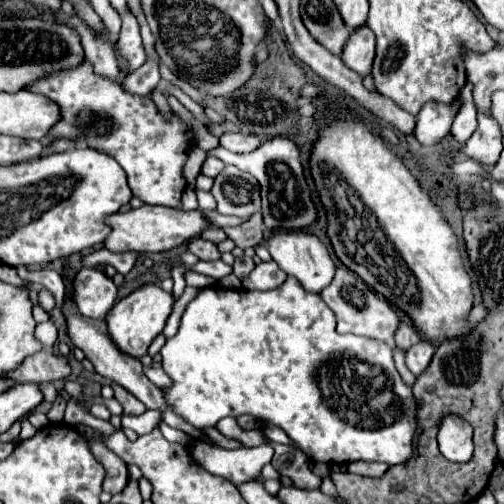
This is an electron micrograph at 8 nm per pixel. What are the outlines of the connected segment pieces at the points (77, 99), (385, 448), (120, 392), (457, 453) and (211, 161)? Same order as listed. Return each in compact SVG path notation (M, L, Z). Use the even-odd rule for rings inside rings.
M84 60L80 66L76 66L72 70L56 72L56 74L32 84L28 90L48 96L62 110L62 120L48 134L50 140L58 138L58 136L64 136L70 140L82 138L82 146L86 144L88 148L106 152L124 168L124 172L128 174L128 186L130 186L132 194L136 198L140 198L144 204L182 208L182 192L186 188L186 180L182 176L182 166L188 158L188 150L194 146L194 136L190 132L190 126L186 122L182 122L176 114L170 122L166 122L150 98L130 96L128 92L122 90L122 84L96 76L88 60Z
M288 278L284 282L284 286L276 288L276 290L266 290L266 292L258 292L258 290L226 290L226 288L218 288L218 286L210 286L204 290L198 290L196 298L186 306L182 318L180 318L180 328L178 334L170 340L166 340L166 344L162 346L162 368L170 374L170 378L174 380L172 388L166 388L166 400L174 406L174 410L188 420L192 426L196 428L210 428L216 426L216 422L224 416L242 416L242 414L250 414L258 420L266 420L272 422L276 426L280 426L296 444L298 448L312 460L318 462L354 462L354 460L364 460L364 462L386 462L386 464L400 464L406 462L412 456L412 436L416 432L416 400L412 394L412 388L408 388L398 370L394 368L394 360L392 360L392 348L386 342L378 342L378 340L370 340L364 336L354 336L354 334L338 334L336 328L336 318L334 312L324 304L324 300L320 298L320 294L312 294L306 292L302 288L302 284L296 278ZM356 362L362 362L368 368L378 370L374 378L358 378L360 384L360 392L356 392Z
M112 384L112 388L114 388L114 398L116 398L116 400L122 404L122 408L124 408L124 414L134 414L134 416L138 416L138 414L146 412L146 406L144 406L138 398L134 398L130 392L126 392L122 386Z
M448 414L438 432L440 452L450 462L468 462L472 458L472 426L460 416Z
M206 158L202 164L202 174L210 178L216 178L222 170L224 170L224 162L220 162L218 158Z

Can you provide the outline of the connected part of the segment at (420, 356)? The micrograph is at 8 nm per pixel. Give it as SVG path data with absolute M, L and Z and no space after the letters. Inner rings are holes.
M422 340L422 342L418 342L416 346L412 346L412 348L406 352L406 366L408 366L408 370L410 370L414 376L420 376L420 374L428 368L434 352L436 352L436 348L434 348L428 340Z

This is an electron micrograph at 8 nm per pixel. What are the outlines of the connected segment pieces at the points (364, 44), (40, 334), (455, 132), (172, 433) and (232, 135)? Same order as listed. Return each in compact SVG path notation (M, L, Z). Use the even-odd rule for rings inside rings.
M364 24L364 28L356 28L350 32L346 48L342 50L342 62L358 72L360 76L370 74L372 60L374 60L374 48L376 48L376 36L374 32Z
M50 320L44 322L44 324L38 324L34 336L42 342L44 348L52 348L52 346L56 344L56 338L58 338L58 334L56 334L56 326L54 326Z
M468 82L464 88L462 88L462 98L466 100L464 102L464 108L458 112L458 116L454 118L452 122L452 128L450 128L450 136L456 140L456 142L466 142L472 132L476 130L476 108L474 108L474 102L472 102L472 84Z
M161 422L159 425L160 431L162 432L163 436L170 442L177 442L184 446L189 446L190 444L190 438L186 436L183 432L180 432L180 430L176 430L174 428L171 428L166 423Z
M224 132L220 136L220 146L232 150L232 152L238 152L238 154L244 154L244 152L252 152L254 148L258 148L262 142L258 136L254 134L236 134L236 132Z

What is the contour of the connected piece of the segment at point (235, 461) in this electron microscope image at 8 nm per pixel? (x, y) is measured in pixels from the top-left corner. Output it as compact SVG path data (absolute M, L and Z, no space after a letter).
M196 442L190 450L192 458L210 474L226 476L226 480L234 482L236 486L248 480L260 478L262 464L272 460L272 446L254 446L254 448L238 448L238 450L224 450L214 444Z

